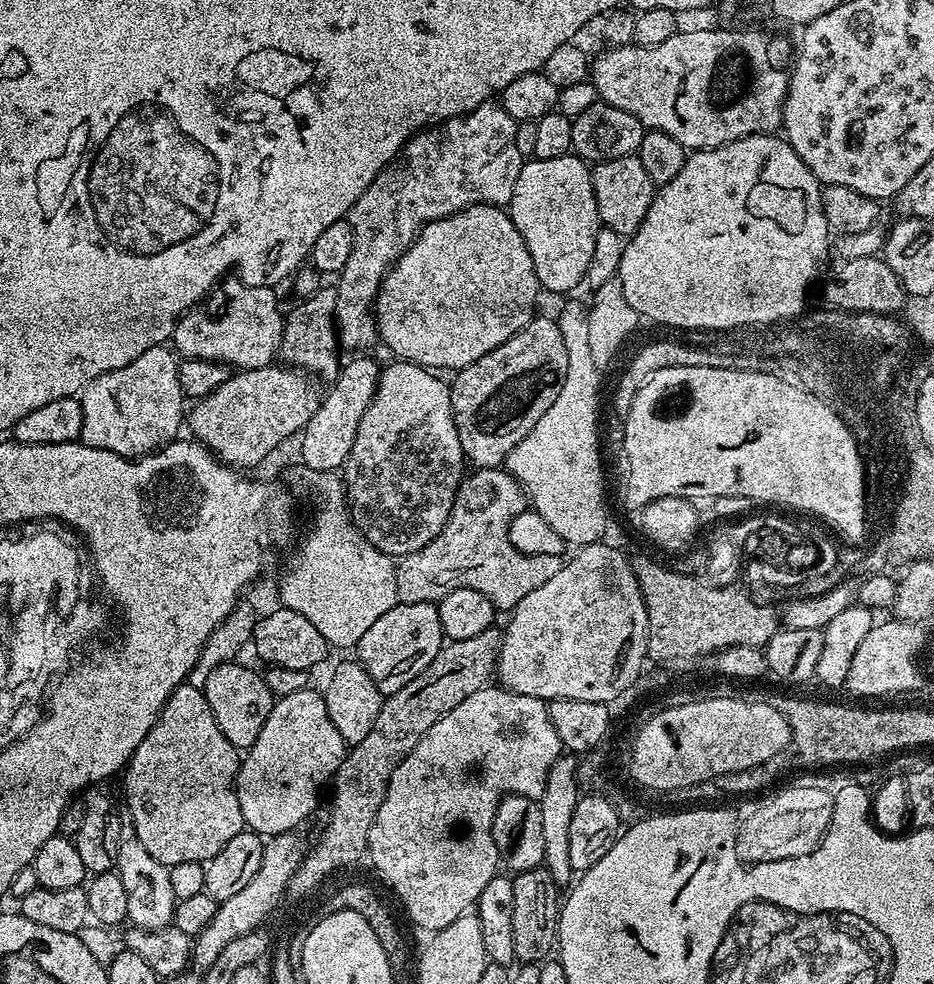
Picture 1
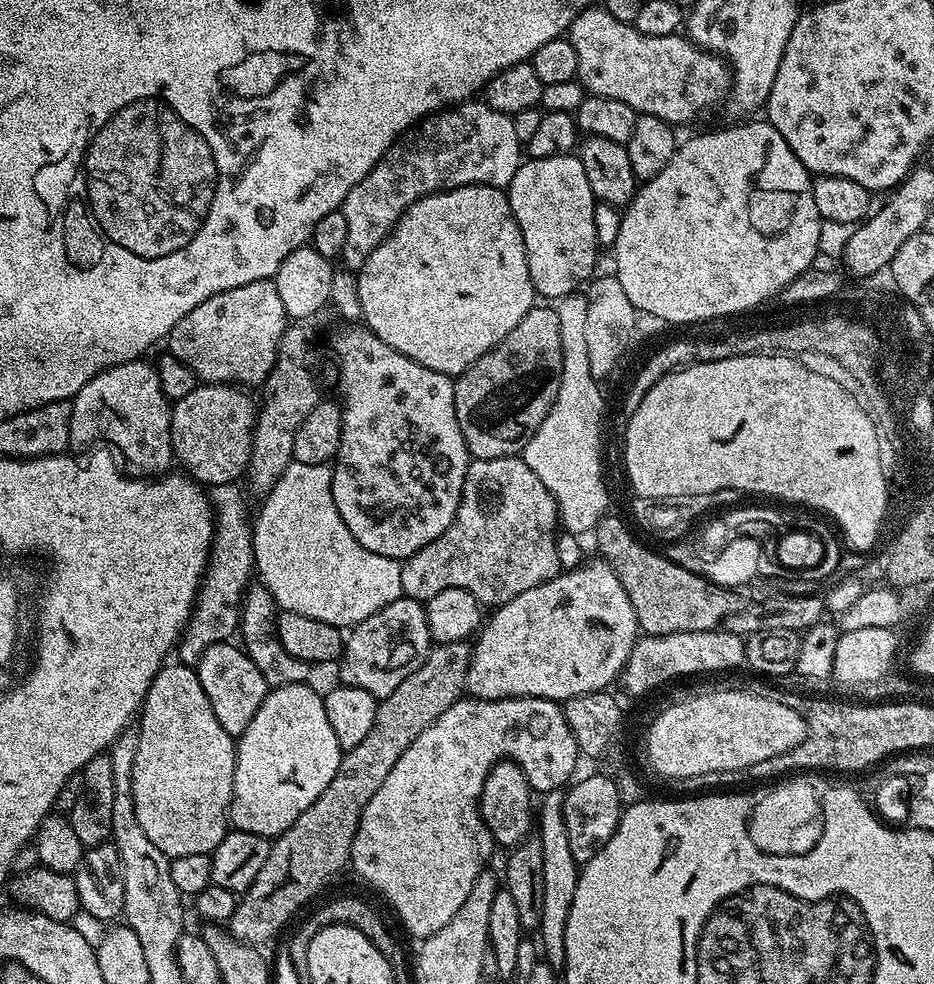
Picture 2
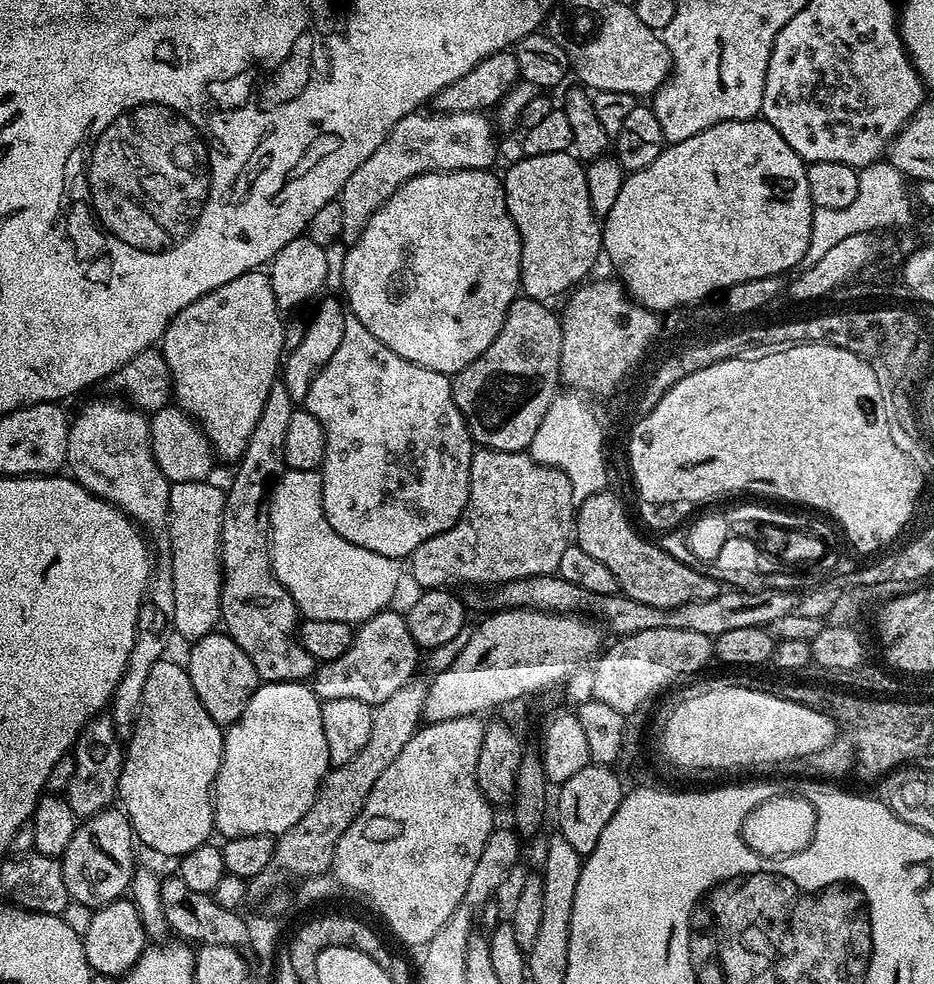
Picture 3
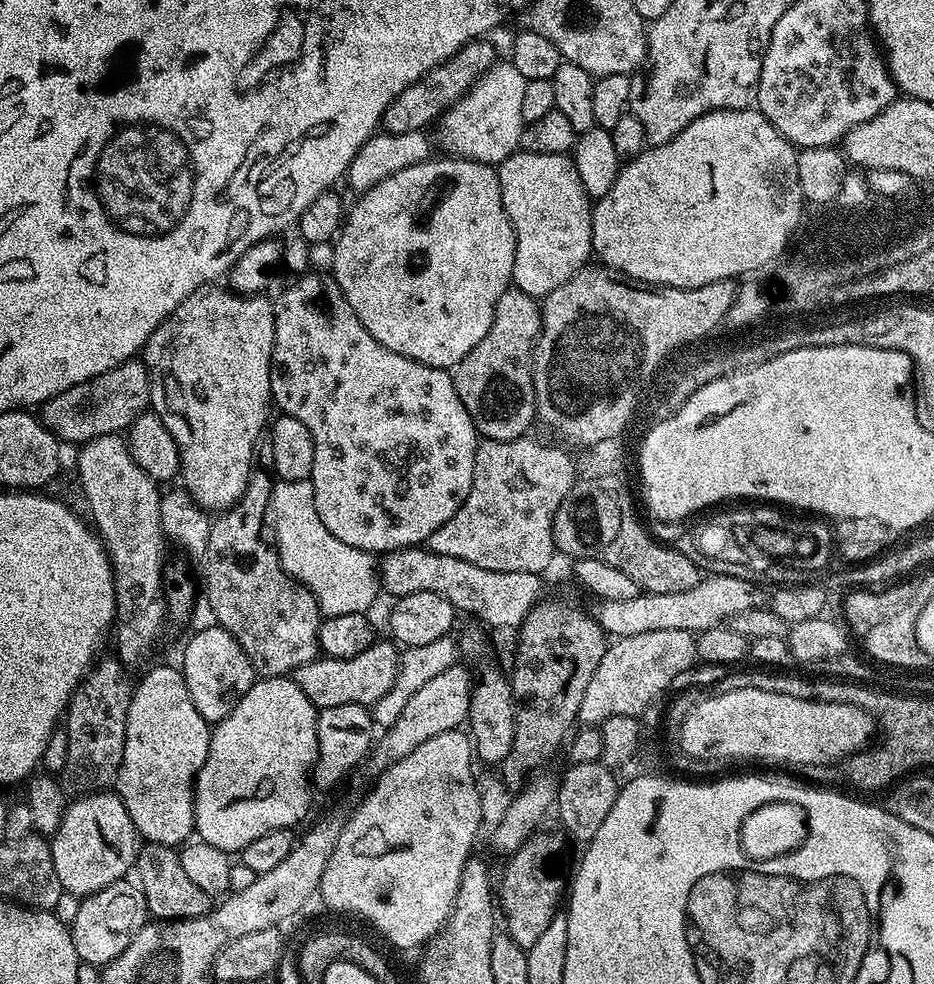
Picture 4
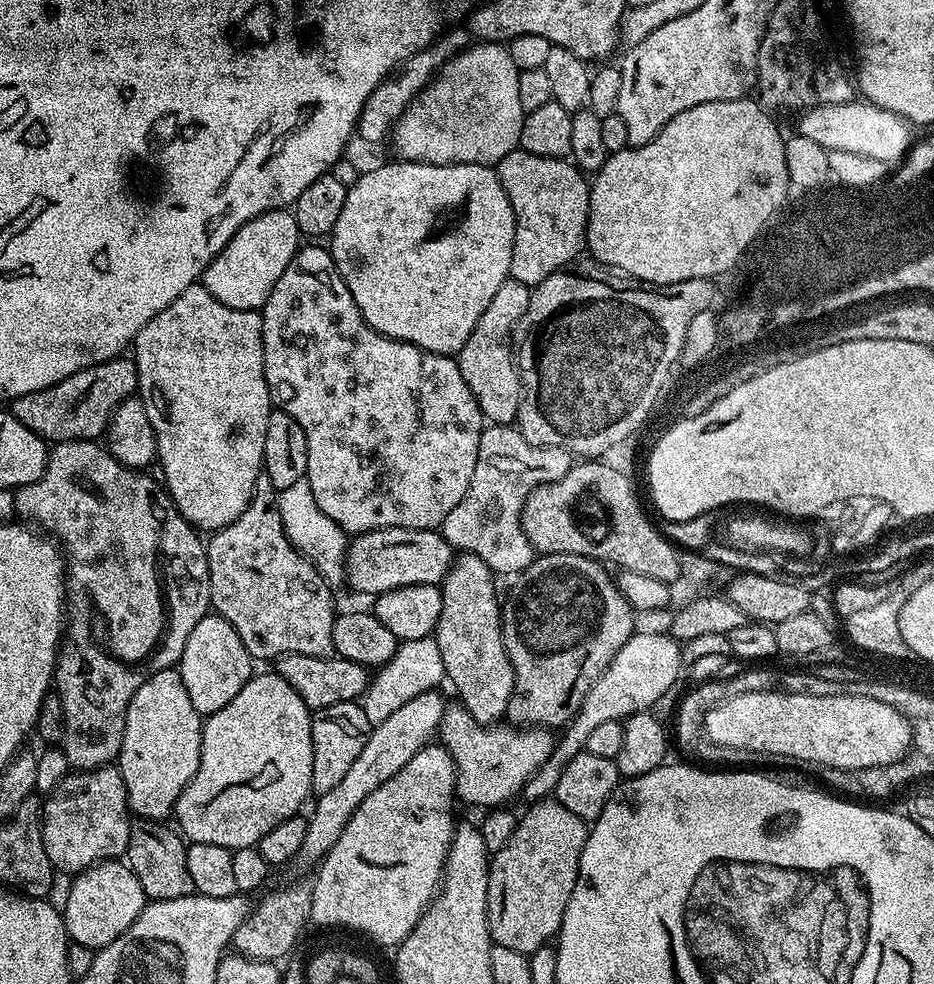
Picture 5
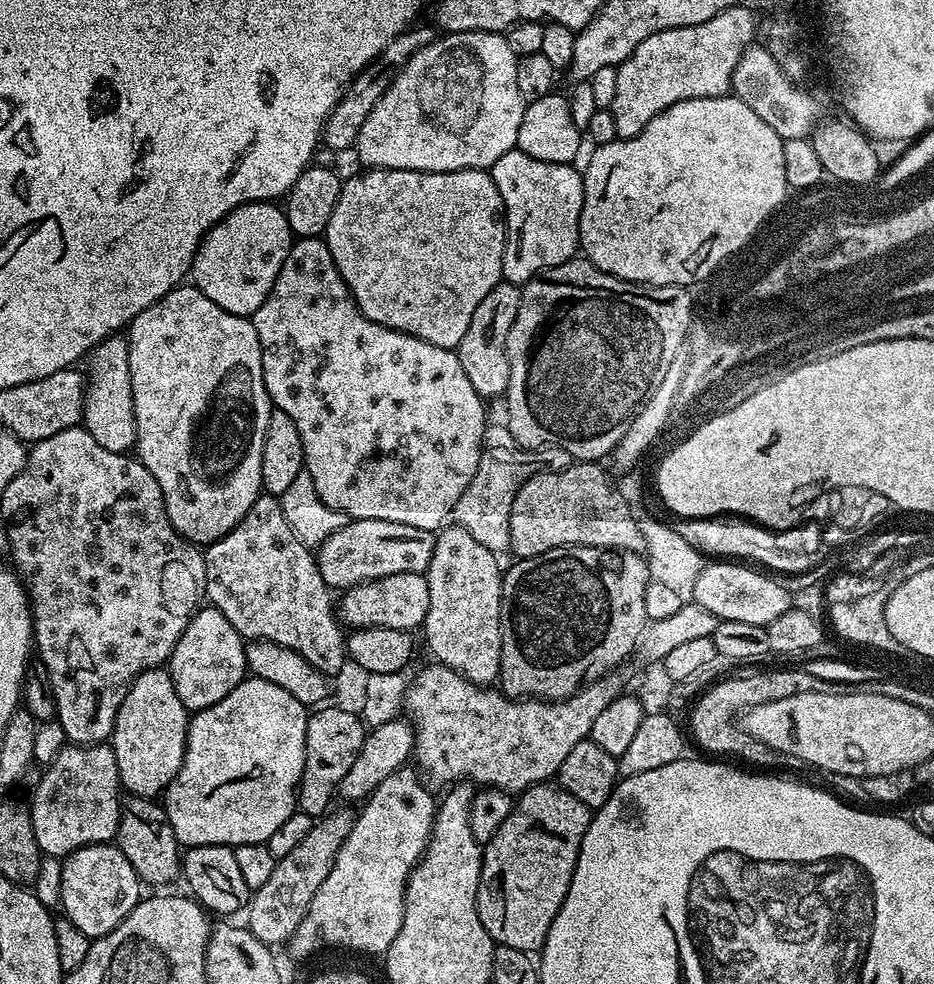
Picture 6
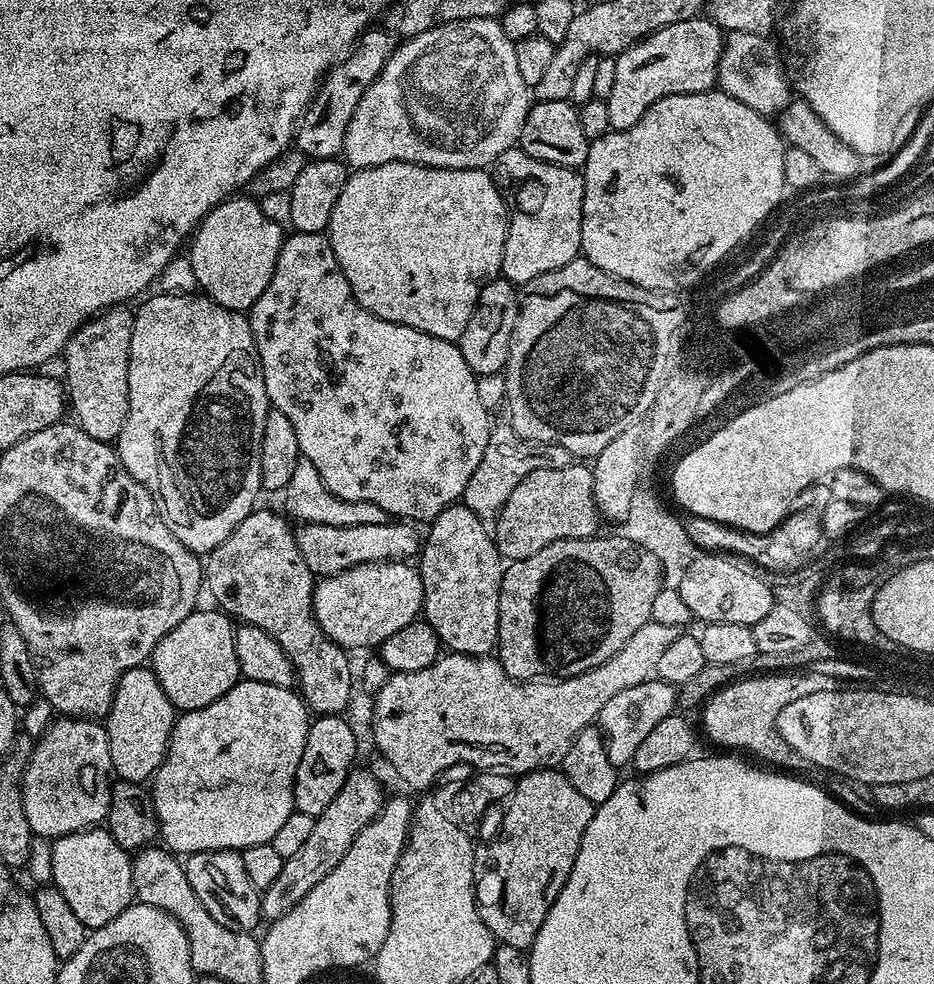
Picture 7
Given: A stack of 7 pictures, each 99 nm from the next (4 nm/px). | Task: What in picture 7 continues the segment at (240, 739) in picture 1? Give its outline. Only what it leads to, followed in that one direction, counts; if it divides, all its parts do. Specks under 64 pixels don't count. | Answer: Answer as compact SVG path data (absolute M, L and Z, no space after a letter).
M219 610L191 612L152 651L150 667L158 678L166 698L180 712L210 706L241 679L238 654L234 650L236 628L233 621Z

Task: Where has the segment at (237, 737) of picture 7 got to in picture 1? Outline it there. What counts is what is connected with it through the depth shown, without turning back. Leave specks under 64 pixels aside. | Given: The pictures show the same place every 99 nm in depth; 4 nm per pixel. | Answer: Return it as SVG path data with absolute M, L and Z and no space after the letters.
M311 687L298 690L294 694L279 697L270 710L270 718L266 718L266 726L262 726L262 734L243 753L240 771L236 774L236 797L242 810L245 825L261 836L291 833L316 808L316 795L320 787L327 785L335 777L340 763L346 755L346 745L342 734L334 722L330 722L330 714L326 714L326 702L319 691L312 692Z

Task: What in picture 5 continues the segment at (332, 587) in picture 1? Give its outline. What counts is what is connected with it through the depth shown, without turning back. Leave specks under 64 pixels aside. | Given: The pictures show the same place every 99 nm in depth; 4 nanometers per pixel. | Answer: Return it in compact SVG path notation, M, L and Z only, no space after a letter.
M307 478L294 482L294 486L279 489L276 505L282 518L282 526L295 548L309 560L322 574L329 585L343 585L344 559L348 557L349 537L334 522L334 518L326 518L322 510L318 510L318 502L314 502L314 490L310 490Z

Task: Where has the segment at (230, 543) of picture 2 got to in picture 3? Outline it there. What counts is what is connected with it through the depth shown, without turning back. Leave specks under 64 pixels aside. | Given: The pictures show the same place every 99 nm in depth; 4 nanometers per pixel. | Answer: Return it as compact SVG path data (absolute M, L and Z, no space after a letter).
M207 480L178 482L169 485L168 555L172 559L172 585L174 586L173 629L180 636L195 642L213 631L221 621L220 536L226 494L222 488Z

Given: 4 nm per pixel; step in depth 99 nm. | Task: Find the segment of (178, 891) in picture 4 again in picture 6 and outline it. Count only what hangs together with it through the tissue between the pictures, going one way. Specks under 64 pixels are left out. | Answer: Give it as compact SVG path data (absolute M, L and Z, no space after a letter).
M129 795L120 805L120 821L114 841L145 885L168 884L182 872L182 845L163 807L155 799Z

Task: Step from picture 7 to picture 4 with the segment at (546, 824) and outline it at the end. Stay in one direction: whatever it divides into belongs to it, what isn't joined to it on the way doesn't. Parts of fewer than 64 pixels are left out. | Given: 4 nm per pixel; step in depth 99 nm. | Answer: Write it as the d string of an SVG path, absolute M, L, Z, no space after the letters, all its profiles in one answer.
M534 834L520 849L507 857L504 877L498 880L498 908L502 913L503 927L508 936L514 938L514 942L518 942L518 946L525 950L534 946L535 940L546 931L546 926L550 926L550 922L558 914L559 908L556 907L559 904L561 907L562 897L566 892L566 880L560 877L560 840L556 836L540 835Z

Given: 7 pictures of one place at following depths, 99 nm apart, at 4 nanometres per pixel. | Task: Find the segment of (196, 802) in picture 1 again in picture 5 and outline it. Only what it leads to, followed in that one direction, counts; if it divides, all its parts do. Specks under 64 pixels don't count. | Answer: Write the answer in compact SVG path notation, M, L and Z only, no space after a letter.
M167 668L146 678L130 698L118 757L129 809L141 820L167 821L177 798L198 770L201 750L202 717L186 694L179 671Z

